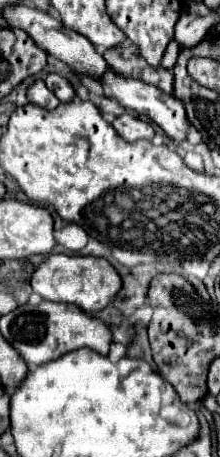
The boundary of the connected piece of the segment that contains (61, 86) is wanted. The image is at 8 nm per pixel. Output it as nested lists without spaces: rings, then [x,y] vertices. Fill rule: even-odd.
[[[49,75],[47,83],[49,83],[51,91],[57,95],[57,99],[59,99],[61,103],[69,103],[69,101],[73,99],[75,91],[73,91],[73,87],[71,87],[71,83],[69,83],[67,79],[63,79],[63,77],[59,77],[59,75]],[[51,79],[55,79],[55,81],[51,81]]]

